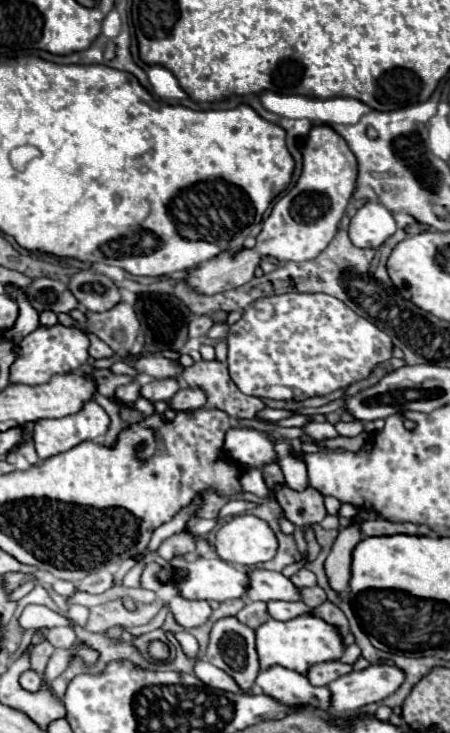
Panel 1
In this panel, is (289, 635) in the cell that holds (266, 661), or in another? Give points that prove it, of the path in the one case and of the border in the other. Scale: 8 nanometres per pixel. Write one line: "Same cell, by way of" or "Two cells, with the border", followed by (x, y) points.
Same cell, by way of (275, 644)

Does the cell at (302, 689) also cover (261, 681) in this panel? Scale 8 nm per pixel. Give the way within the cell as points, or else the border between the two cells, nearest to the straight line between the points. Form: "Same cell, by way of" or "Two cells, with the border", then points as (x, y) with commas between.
Same cell, by way of (295, 686)

